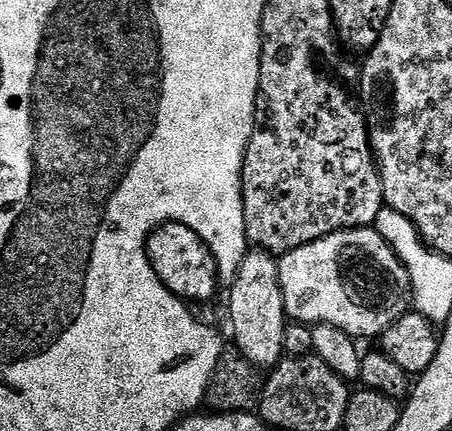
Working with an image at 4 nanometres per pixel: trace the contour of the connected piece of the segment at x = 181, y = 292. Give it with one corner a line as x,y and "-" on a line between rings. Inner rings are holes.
159,224
148,236
148,257
154,266
154,274
175,296
185,302
208,300
216,292
216,260
208,253
209,245
190,226
185,224

